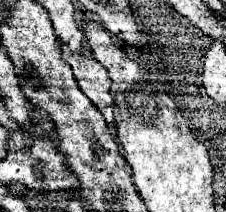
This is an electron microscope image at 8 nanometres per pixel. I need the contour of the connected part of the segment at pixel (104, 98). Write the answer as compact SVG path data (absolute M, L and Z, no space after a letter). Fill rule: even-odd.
M61 45L65 61L71 65L73 75L77 79L79 89L93 101L93 105L103 113L107 125L115 125L113 119L113 97L111 97L111 79L105 71L105 67L91 55L91 53L79 53L73 55L67 51L65 45Z

